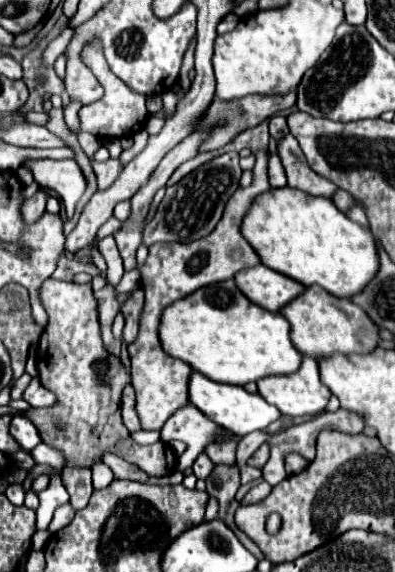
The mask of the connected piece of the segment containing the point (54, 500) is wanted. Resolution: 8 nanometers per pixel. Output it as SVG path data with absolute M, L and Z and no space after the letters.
M53 470L47 474L49 476L49 486L38 494L39 508L37 508L37 530L47 530L53 512L69 502L69 494L67 488L63 484L61 472Z

